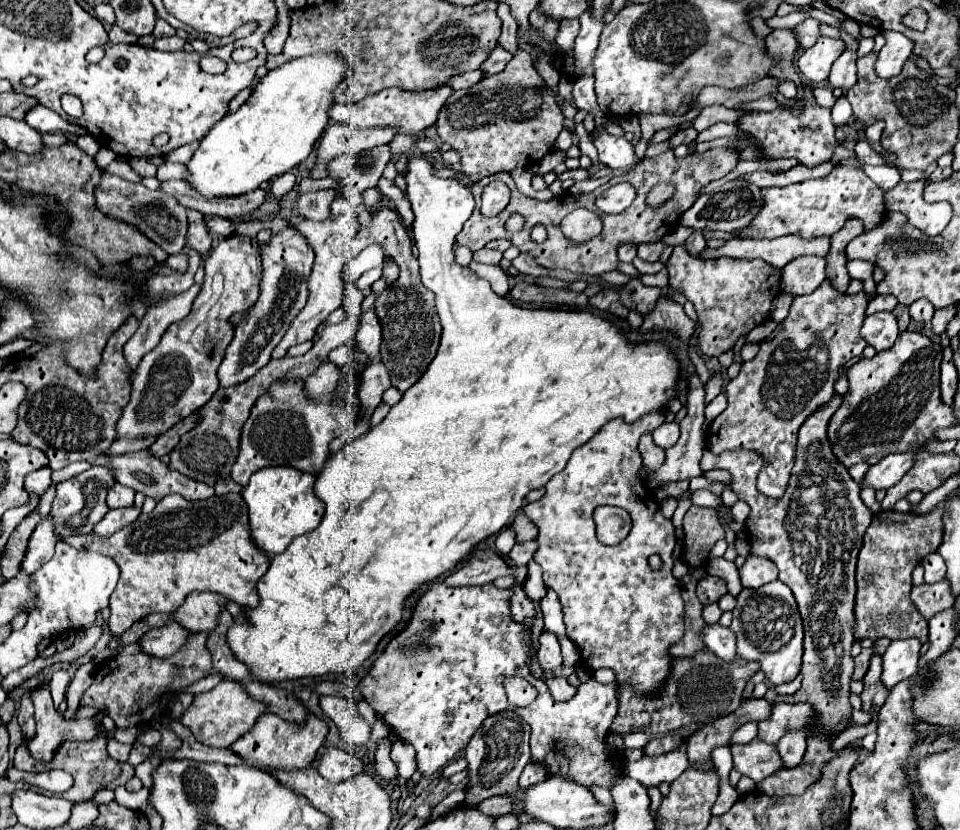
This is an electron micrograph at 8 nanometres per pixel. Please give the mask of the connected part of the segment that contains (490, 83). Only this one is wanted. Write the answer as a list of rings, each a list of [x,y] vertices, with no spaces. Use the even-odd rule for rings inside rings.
[[[520,49],[516,57],[508,63],[508,67],[502,73],[488,75],[484,81],[476,83],[470,89],[454,91],[452,97],[448,97],[444,109],[440,109],[440,117],[436,121],[438,137],[446,143],[450,143],[460,153],[460,173],[470,179],[470,185],[480,181],[482,177],[500,173],[500,171],[512,171],[516,167],[530,167],[538,163],[546,153],[554,151],[554,141],[558,133],[562,131],[564,115],[560,107],[556,105],[556,99],[552,91],[544,85],[542,77],[536,73],[532,65],[532,57],[528,51]]]

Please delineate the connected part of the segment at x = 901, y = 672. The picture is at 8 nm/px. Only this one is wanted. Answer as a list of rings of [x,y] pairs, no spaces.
[[[904,639],[892,641],[882,655],[882,683],[884,687],[892,689],[902,679],[908,679],[920,659],[920,641]]]

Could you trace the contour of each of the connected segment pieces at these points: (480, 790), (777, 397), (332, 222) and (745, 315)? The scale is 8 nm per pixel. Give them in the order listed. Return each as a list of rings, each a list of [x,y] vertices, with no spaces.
[[[500,711],[498,715],[488,717],[480,729],[472,735],[470,743],[464,749],[464,757],[468,759],[470,783],[466,787],[466,803],[478,805],[484,799],[494,795],[510,795],[518,791],[518,779],[530,761],[530,725],[520,717],[514,717],[512,711]]]
[[[828,279],[814,293],[794,297],[786,321],[782,321],[778,329],[766,341],[760,343],[760,353],[756,355],[756,359],[744,363],[740,367],[738,377],[728,383],[728,407],[710,423],[706,443],[708,449],[716,455],[726,449],[756,451],[764,459],[756,485],[762,495],[782,497],[790,479],[790,469],[794,467],[794,445],[800,425],[804,423],[804,419],[810,417],[810,413],[814,413],[816,409],[820,409],[820,405],[826,405],[832,399],[832,393],[836,393],[834,383],[840,377],[840,367],[846,365],[852,357],[860,357],[864,347],[868,345],[860,337],[860,325],[864,323],[868,301],[870,297],[864,291],[848,297],[840,295]]]
[[[298,186],[282,198],[282,207],[279,211],[279,216],[283,219],[291,222],[297,231],[302,233],[310,247],[314,249],[316,253],[316,261],[314,261],[314,269],[312,269],[312,275],[310,275],[310,281],[308,281],[308,289],[310,289],[310,297],[308,297],[308,303],[306,307],[298,313],[298,317],[292,321],[290,329],[286,331],[284,339],[276,345],[276,349],[272,351],[272,359],[282,359],[286,355],[286,351],[296,345],[296,343],[304,343],[304,341],[310,341],[314,337],[314,331],[316,327],[334,311],[342,305],[342,295],[344,295],[344,281],[340,277],[342,273],[342,267],[344,263],[350,259],[350,247],[352,247],[352,241],[360,229],[360,223],[358,223],[358,217],[356,217],[356,211],[354,207],[350,205],[350,201],[346,199],[346,195],[340,195],[334,203],[332,203],[332,217],[322,221],[322,223],[314,223],[314,221],[306,221],[301,217],[295,217],[292,211],[292,201],[296,198]]]
[[[684,245],[674,247],[668,261],[670,287],[682,293],[698,313],[700,333],[698,345],[706,357],[718,357],[732,349],[742,335],[748,335],[754,327],[770,317],[774,297],[780,295],[782,269],[776,269],[760,259],[734,259],[720,257],[714,261],[702,261],[690,257]]]

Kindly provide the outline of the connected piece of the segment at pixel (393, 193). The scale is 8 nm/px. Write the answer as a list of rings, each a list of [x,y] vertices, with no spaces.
[[[380,179],[378,189],[382,191],[382,195],[386,195],[386,197],[396,205],[396,209],[398,209],[398,213],[400,213],[404,225],[406,225],[408,229],[412,229],[414,213],[412,213],[412,209],[410,209],[410,201],[408,201],[408,197],[396,187],[394,181],[388,181],[388,179]]]

